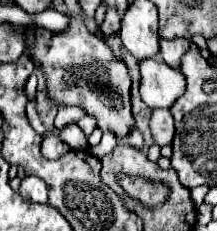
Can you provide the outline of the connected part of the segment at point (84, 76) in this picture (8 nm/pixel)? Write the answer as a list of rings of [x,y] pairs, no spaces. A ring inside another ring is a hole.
[[[71,18],[69,28],[59,34],[39,30],[35,58],[43,66],[49,96],[57,104],[83,106],[99,120],[101,130],[111,130],[117,134],[117,138],[123,138],[135,126],[131,118],[131,80],[127,66],[115,58],[111,48],[97,34],[91,34],[85,28],[83,18]],[[45,38],[51,38],[51,46],[45,44]]]

